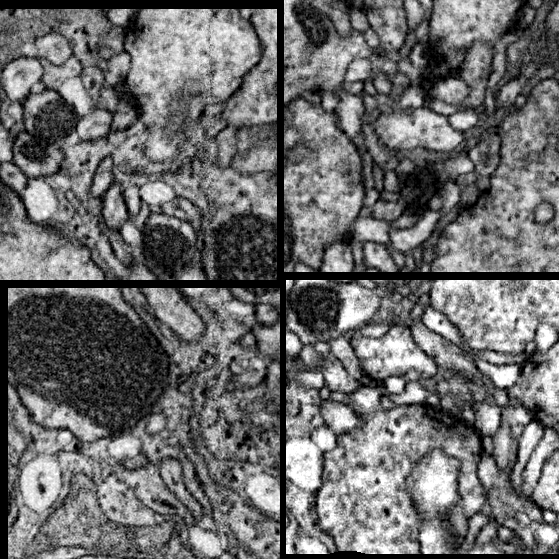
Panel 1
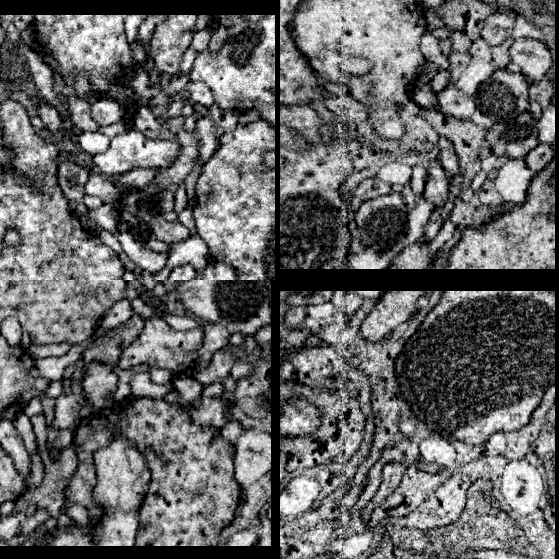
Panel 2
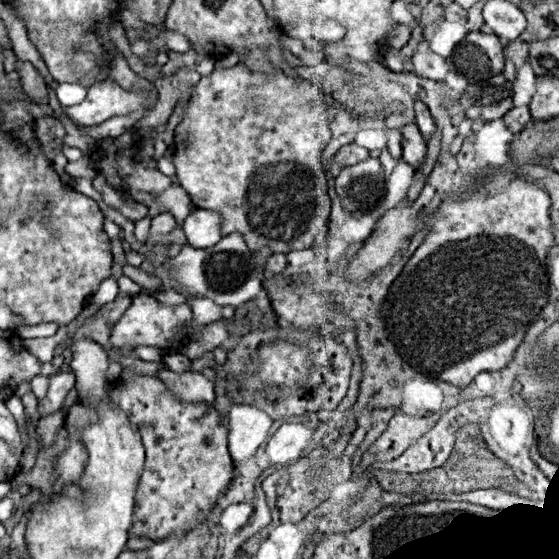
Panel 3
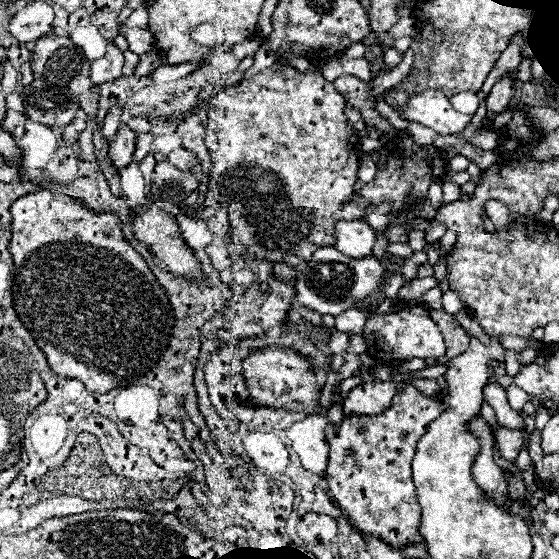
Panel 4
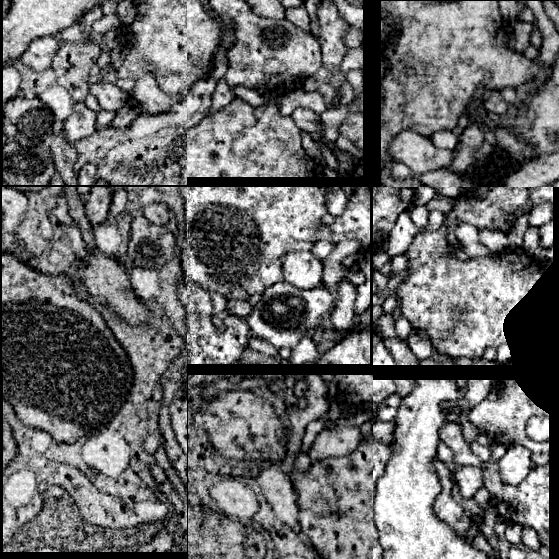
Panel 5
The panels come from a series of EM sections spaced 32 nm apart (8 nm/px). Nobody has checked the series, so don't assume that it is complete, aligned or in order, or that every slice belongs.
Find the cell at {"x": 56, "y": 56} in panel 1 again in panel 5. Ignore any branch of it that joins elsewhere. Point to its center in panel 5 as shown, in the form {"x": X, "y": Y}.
{"x": 39, "y": 53}

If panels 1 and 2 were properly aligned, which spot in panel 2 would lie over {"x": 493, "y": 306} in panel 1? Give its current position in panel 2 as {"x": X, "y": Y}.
{"x": 62, "y": 298}

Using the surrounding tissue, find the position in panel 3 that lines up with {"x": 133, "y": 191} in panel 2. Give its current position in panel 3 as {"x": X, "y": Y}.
{"x": 111, "y": 141}

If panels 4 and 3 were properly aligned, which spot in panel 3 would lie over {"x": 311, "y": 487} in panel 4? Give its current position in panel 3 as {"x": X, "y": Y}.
{"x": 246, "y": 477}

